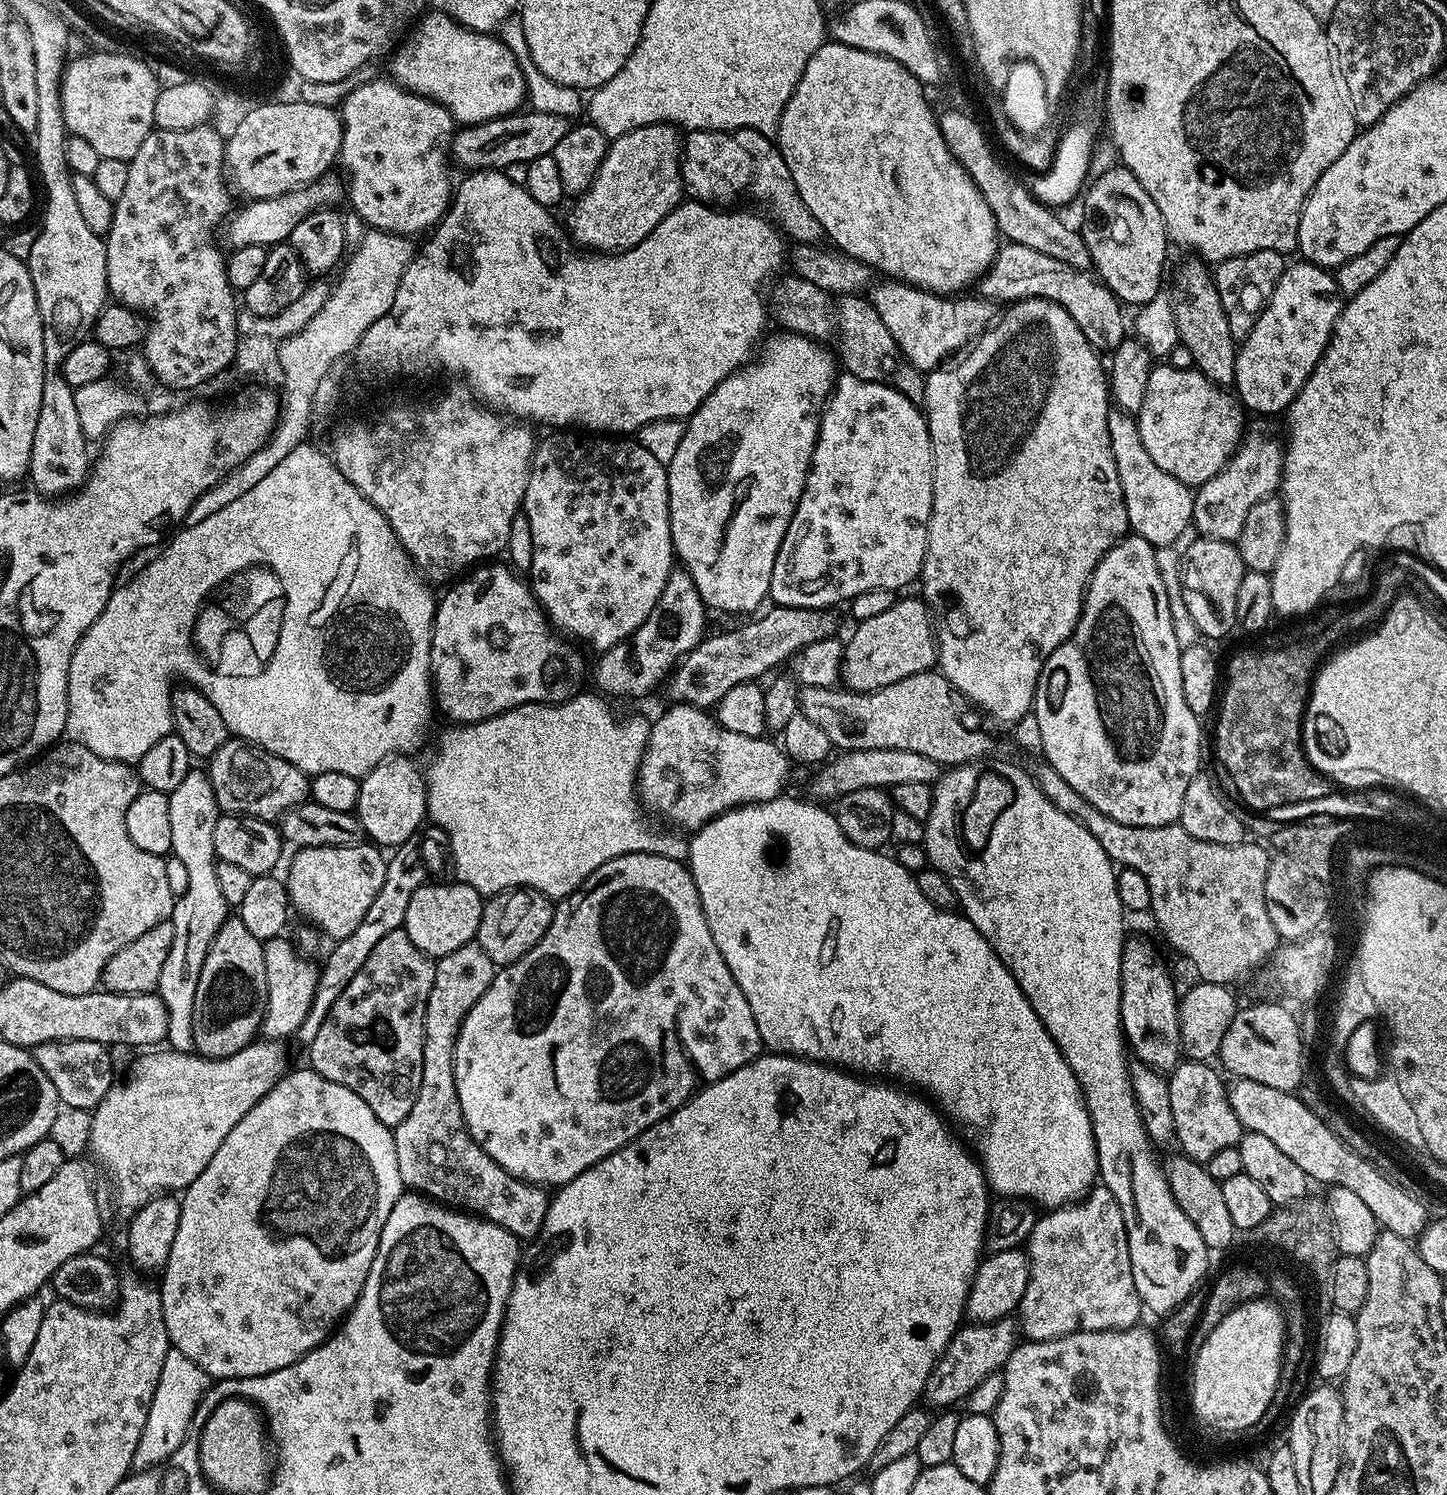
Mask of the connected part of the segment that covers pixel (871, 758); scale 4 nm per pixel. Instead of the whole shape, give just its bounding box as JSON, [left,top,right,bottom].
[811,748,942,802]

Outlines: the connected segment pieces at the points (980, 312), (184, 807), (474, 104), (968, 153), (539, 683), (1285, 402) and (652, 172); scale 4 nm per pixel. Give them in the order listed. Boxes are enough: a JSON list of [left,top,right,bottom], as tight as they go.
[[870,282,998,374],[156,770,230,1052],[390,10,526,126],[938,111,1092,270],[430,562,586,726],[1235,263,1342,418],[571,124,685,254]]

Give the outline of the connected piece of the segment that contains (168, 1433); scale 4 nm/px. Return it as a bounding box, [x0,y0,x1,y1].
[135,1347,210,1468]

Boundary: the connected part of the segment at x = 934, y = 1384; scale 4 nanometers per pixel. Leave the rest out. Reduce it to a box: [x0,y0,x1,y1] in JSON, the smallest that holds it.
[923,1319,1018,1410]

